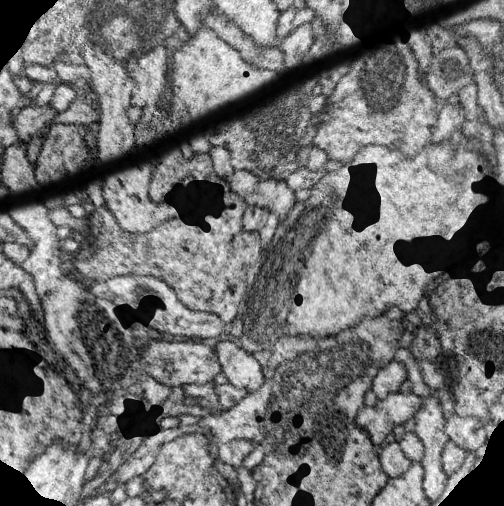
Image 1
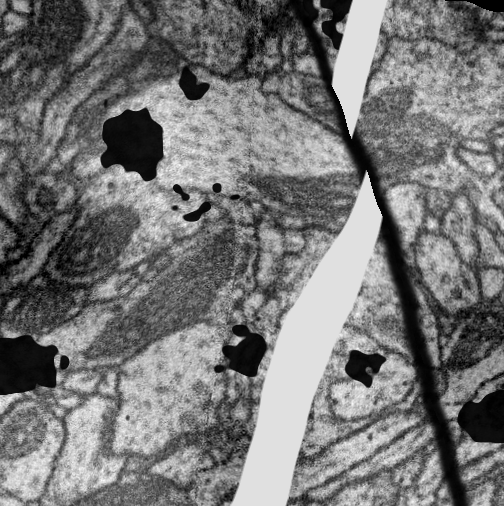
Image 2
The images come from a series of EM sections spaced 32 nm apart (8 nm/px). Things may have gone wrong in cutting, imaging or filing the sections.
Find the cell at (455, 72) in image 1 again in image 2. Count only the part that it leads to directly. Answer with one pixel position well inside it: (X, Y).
(45, 197)

